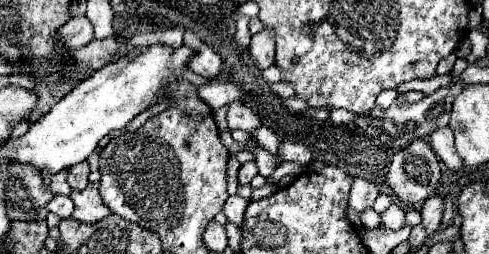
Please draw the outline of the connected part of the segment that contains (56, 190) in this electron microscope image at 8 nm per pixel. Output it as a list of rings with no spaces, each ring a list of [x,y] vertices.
[[[56,172],[56,176],[48,174],[48,176],[44,176],[44,184],[46,184],[46,188],[52,194],[64,194],[64,196],[68,196],[72,190],[68,188],[66,176],[68,176],[68,172]]]

